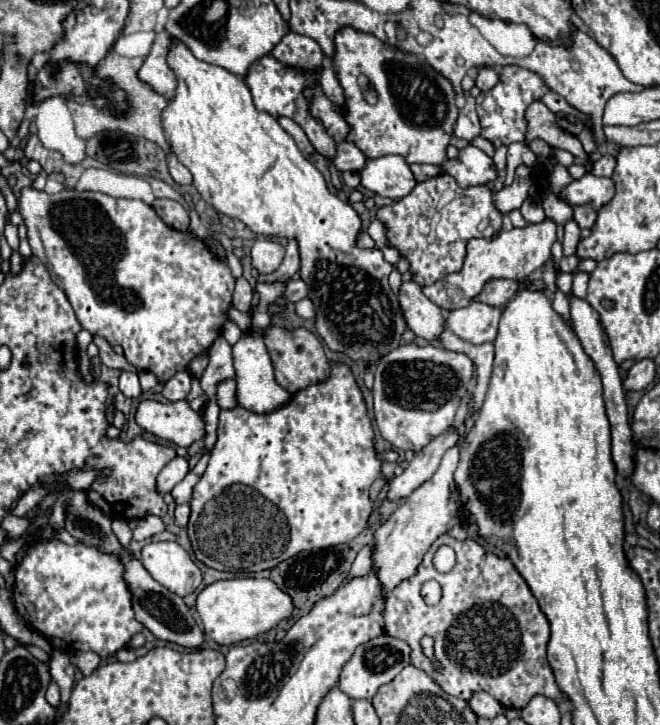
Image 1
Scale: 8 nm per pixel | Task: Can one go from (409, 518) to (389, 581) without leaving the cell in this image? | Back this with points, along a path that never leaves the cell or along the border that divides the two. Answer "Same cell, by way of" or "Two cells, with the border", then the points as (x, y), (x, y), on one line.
Same cell, by way of (405, 536), (387, 578)

